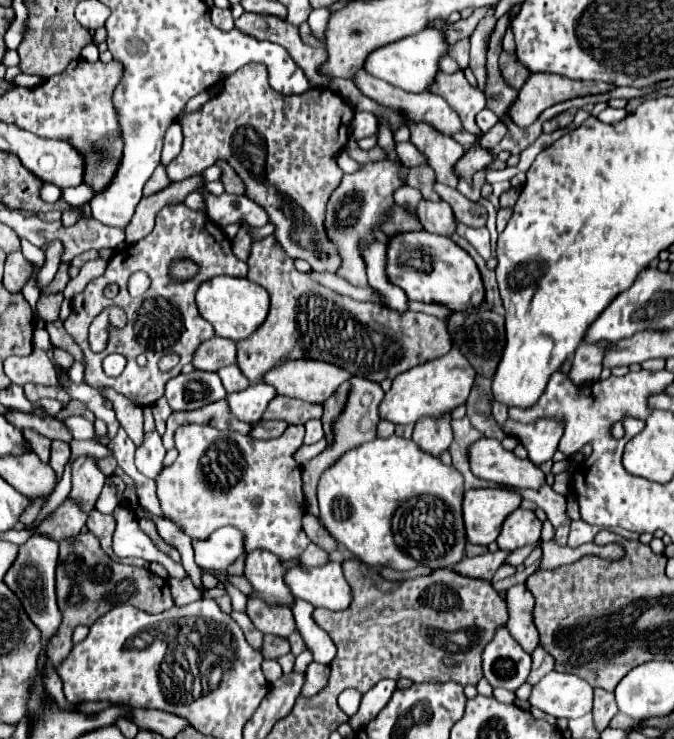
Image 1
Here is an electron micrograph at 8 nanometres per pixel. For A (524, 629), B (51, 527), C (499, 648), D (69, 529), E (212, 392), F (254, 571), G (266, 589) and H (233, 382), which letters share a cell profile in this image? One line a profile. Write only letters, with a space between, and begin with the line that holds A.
A
B D
C
E
F G
H

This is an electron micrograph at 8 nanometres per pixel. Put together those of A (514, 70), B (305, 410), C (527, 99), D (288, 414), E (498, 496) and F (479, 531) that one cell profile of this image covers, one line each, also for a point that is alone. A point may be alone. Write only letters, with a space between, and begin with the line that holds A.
A
B D
C
E F

